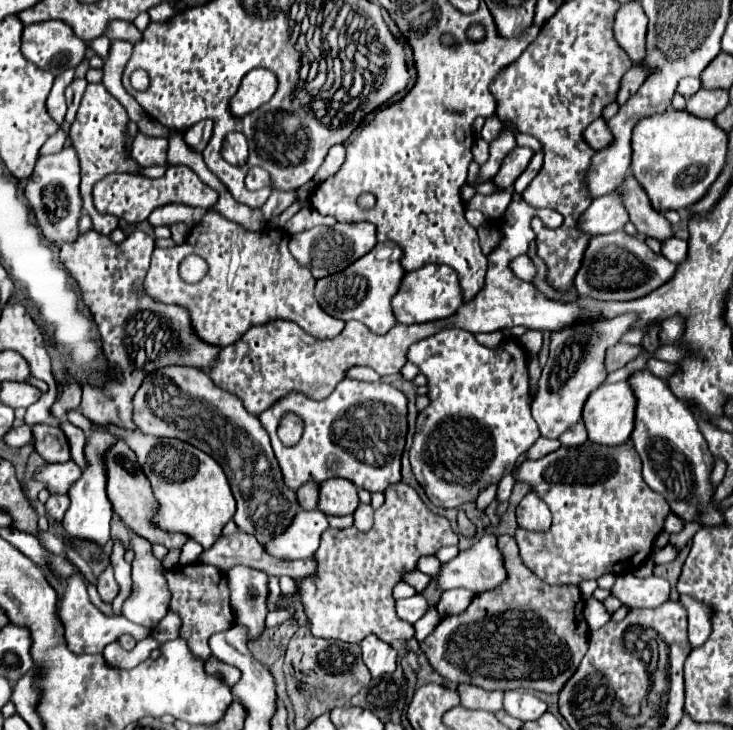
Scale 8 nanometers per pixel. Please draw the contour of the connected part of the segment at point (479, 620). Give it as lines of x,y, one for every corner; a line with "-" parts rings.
498,536
498,548
504,556
506,580
494,590
476,594
470,606
456,616
444,616
430,636
420,642
430,666
450,682
466,682
484,690
538,690
558,694
560,686
576,672
580,658
588,650
588,624
582,616
584,602
576,586
550,586
536,578
520,560
516,540

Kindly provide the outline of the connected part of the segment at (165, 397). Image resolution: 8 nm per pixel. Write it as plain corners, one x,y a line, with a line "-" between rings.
168,366
142,382
132,404
134,424
140,432
184,440
210,454
222,466
238,504
234,522
240,530
258,536
260,544
282,534
284,526
292,522
298,512
296,498
302,510
316,510
318,484
304,484
296,494
288,490
258,416
248,414
242,402
234,394
220,390
208,374
200,374
190,366

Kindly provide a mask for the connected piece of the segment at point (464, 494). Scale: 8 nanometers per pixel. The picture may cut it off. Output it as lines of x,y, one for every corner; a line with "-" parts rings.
440,330
420,342
414,342
406,354
408,362
416,364
428,378
430,404
416,418
416,434
410,448
410,464
418,484
434,506
460,508
478,498
490,484
498,484
514,470
518,456
536,442
538,426
530,416
530,376
528,354
516,338
504,338
498,348
486,348
474,342
466,330

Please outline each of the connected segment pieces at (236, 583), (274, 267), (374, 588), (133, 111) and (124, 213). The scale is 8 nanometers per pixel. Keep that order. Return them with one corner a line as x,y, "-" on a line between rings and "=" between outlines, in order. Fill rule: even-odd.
234,566
228,580
236,624
248,630
248,640
256,640
266,628
268,574
248,566
=
208,212
181,246
154,249
144,288
160,302
184,304
192,314
196,334
206,342
224,348
240,340
252,326
262,326
272,320
296,322
304,332
320,340
338,336
344,330
344,322
320,310
312,294
314,282
312,272
292,258
288,236
284,232
248,232
236,222
-
190,254
208,262
206,276
196,284
186,284
178,276
178,264
=
404,482
392,484
384,492
386,502
376,510
376,524
368,532
358,532
354,526
336,530
328,528
322,534
320,548
316,550
316,574
306,576
300,580
296,588
296,596
300,604
304,606
304,614
308,618
312,634
318,638
332,638
342,642
360,642
368,634
376,634
384,642
394,640
408,640
414,636
414,626
400,620
396,614
394,598
392,598
392,586
400,582
400,574
406,570
416,568
416,560
426,554
436,554
442,546
454,546
458,544
458,536
452,532
450,522
444,516
436,516
428,510
428,506
420,500
420,496
=
116,40
111,43
109,55
103,67
102,83
108,92
124,106
130,120
137,123
142,119
141,114
142,116
146,114
136,100
126,92
121,81
126,62
130,58
130,52
132,52
130,42
=
170,165
162,178
144,178
140,174
112,174
102,178
94,186
94,206
104,214
114,214
116,218
124,218
126,222
142,222
150,216
150,212
164,204
186,204
212,208
218,200
218,192
206,186
198,174
185,165

